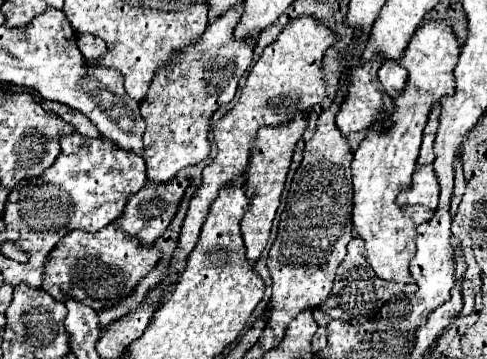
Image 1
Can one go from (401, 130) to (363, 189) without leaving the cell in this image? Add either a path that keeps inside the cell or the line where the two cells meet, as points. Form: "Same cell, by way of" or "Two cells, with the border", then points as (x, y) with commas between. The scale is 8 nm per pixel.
Same cell, by way of (380, 148), (364, 183)

